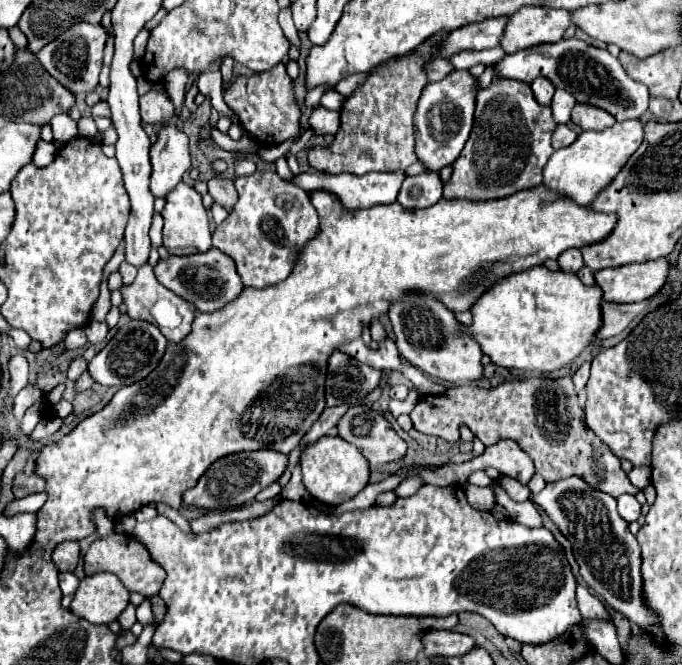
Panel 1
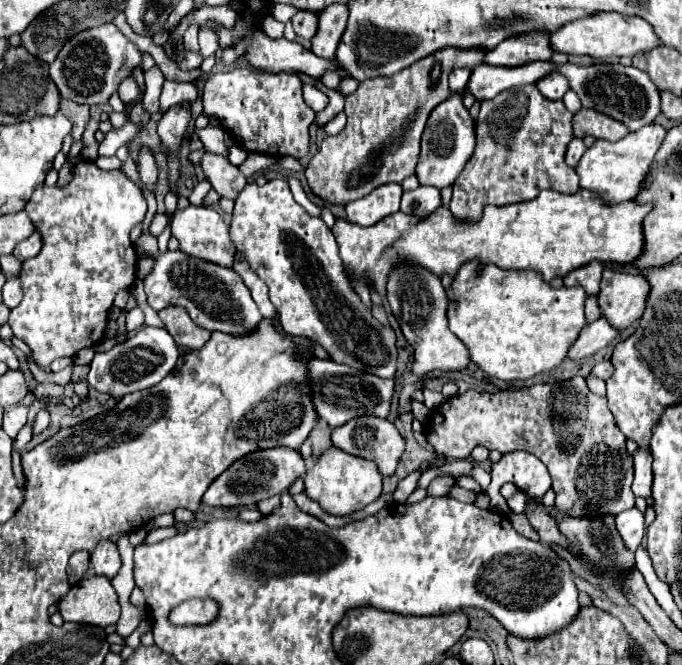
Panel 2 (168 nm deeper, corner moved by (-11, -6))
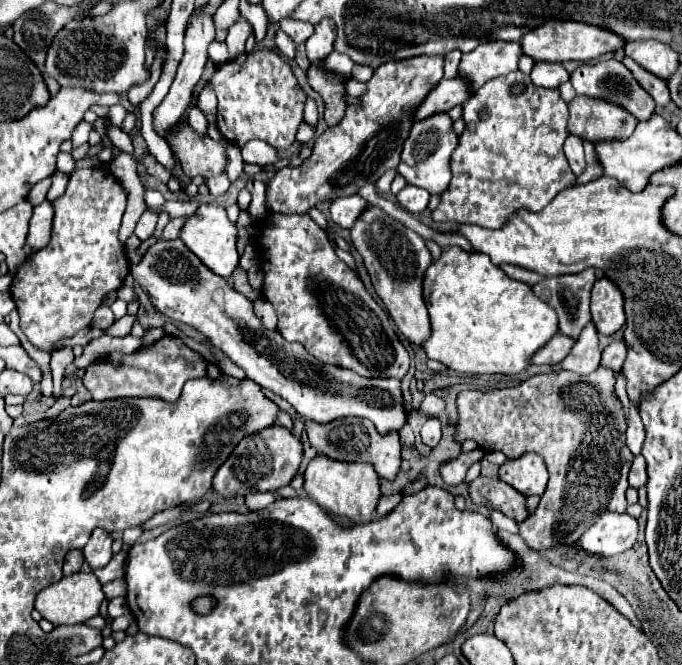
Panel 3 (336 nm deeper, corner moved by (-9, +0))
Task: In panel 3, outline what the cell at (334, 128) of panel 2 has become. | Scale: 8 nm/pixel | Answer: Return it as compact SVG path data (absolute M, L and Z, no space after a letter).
M317 63L309 65L307 77L311 88L321 95L321 99L325 103L323 117L325 117L327 127L335 127L345 117L345 109L347 109L345 83L347 79L321 69L321 65L317 65Z

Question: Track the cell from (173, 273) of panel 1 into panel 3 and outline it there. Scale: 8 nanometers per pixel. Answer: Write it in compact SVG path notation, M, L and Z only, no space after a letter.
M181 239L153 243L143 259L131 267L135 281L143 285L153 307L171 319L187 323L201 331L217 349L237 363L251 381L271 389L289 401L303 417L329 423L339 417L365 417L385 435L401 431L407 423L399 379L363 379L349 369L327 365L311 357L301 343L287 343L277 331L267 331L253 313L253 303L237 293L227 279L209 271Z

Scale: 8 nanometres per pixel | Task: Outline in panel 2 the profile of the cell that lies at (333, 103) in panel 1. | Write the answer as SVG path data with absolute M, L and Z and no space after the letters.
M305 85L305 87L303 87L303 97L305 97L305 103L307 103L315 113L323 111L323 109L327 107L327 103L329 103L329 97L327 97L323 91L319 91L315 85Z

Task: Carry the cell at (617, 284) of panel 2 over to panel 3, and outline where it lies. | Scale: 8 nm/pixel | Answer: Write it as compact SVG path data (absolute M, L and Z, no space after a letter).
M607 277L595 281L591 289L591 317L601 335L613 335L625 325L623 295Z

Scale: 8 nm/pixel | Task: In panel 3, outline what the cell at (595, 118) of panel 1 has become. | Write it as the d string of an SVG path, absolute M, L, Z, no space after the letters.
M575 97L569 105L569 133L591 143L625 139L639 123L631 113L607 101L593 101L591 97Z

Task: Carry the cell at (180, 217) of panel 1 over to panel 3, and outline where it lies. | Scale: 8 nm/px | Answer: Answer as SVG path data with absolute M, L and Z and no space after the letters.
M201 205L195 215L187 217L187 223L181 229L183 243L219 277L229 279L239 263L239 251L237 251L237 227L229 221L227 213L219 205Z

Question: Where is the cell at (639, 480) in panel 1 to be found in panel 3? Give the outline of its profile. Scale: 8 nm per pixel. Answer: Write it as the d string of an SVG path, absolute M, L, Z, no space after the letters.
M639 455L631 466L631 473L629 473L629 485L639 489L641 485L647 483L647 469L645 469L645 459Z

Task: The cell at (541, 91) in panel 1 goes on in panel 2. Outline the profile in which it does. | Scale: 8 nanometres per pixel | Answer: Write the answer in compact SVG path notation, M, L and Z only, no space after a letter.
M551 73L547 77L543 77L537 83L537 89L547 97L547 99L561 99L565 95L565 91L569 89L567 79L561 73Z

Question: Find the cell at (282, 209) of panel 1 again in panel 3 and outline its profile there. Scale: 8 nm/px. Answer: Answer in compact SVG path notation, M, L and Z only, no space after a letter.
M273 215L273 225L265 225L257 237L257 249L261 255L261 265L265 273L263 297L275 307L279 325L277 331L289 343L301 343L309 355L315 359L337 365L343 369L351 369L361 377L397 377L409 371L409 353L395 335L389 315L377 305L377 301L367 293L361 279L355 271L345 265L333 251L323 229L309 215Z

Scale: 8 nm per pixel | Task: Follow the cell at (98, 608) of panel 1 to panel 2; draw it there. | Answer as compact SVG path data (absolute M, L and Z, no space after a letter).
M95 575L71 587L59 603L59 613L65 621L107 627L117 623L121 607L111 581Z

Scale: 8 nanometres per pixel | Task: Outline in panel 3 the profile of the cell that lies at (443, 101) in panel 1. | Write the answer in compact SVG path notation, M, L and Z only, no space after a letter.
M437 113L433 117L427 117L413 125L413 131L405 139L401 161L397 165L399 175L405 177L409 185L427 189L431 195L441 195L451 181L451 169L449 169L449 157L451 151L457 147L457 135L451 129L453 121L447 113Z

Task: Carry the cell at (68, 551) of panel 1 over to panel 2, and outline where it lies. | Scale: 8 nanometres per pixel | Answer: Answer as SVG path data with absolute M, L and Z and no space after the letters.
M77 551L71 555L69 559L69 567L67 567L67 573L69 573L69 583L75 585L83 579L85 571L89 567L89 551Z

